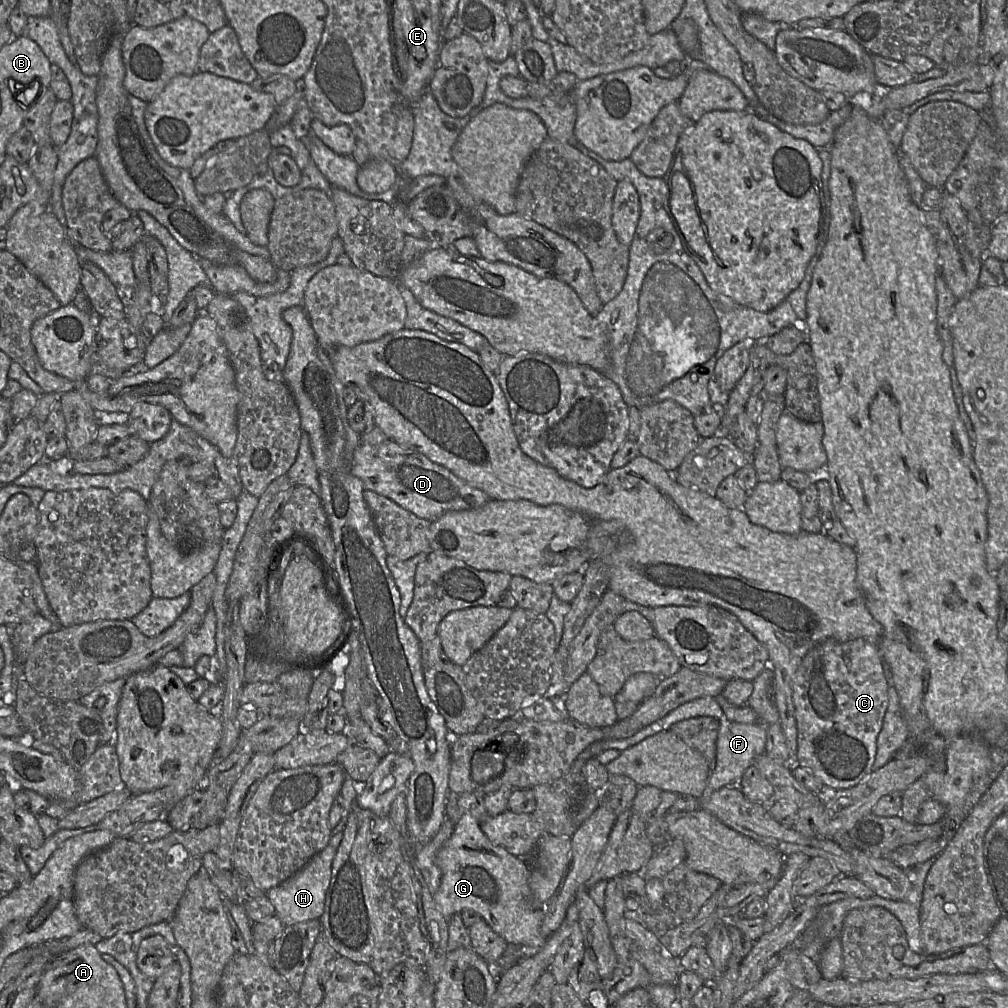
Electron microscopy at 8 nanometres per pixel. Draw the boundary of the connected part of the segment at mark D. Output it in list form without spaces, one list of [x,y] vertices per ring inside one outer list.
[[[391,439],[378,445],[360,443],[350,459],[350,471],[362,480],[364,489],[375,491],[430,522],[435,521],[447,512],[478,508],[490,500],[485,492],[469,485],[445,467],[432,462],[420,452],[401,447]]]

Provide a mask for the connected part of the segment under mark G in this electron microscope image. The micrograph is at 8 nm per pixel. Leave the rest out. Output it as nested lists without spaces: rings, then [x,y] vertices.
[[[467,811],[454,826],[449,839],[436,854],[442,873],[434,902],[448,921],[464,909],[473,910],[508,944],[521,945],[528,955],[538,951],[547,938],[541,932],[543,906],[534,906],[528,885],[529,864],[505,848],[494,845],[480,827],[480,821]]]

